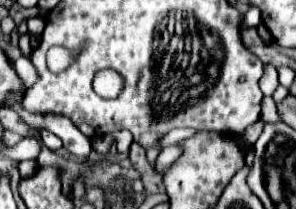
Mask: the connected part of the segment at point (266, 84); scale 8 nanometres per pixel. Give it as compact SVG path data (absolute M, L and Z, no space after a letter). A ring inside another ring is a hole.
M265 65L265 73L263 73L259 85L261 85L263 95L273 95L273 91L275 91L277 85L279 85L279 81L277 81L277 69L271 67L271 65Z

